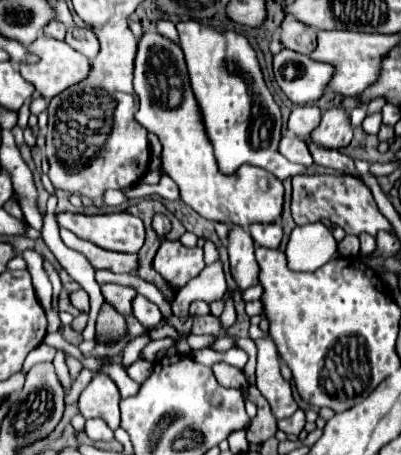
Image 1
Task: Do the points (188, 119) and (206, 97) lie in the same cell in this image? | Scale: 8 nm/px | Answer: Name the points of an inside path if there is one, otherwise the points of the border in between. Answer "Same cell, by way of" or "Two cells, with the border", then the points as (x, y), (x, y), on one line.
Two cells, with the border (181, 49), (187, 66), (191, 91), (194, 93), (194, 98), (199, 108), (199, 117), (202, 119), (206, 136), (213, 146), (218, 165)

